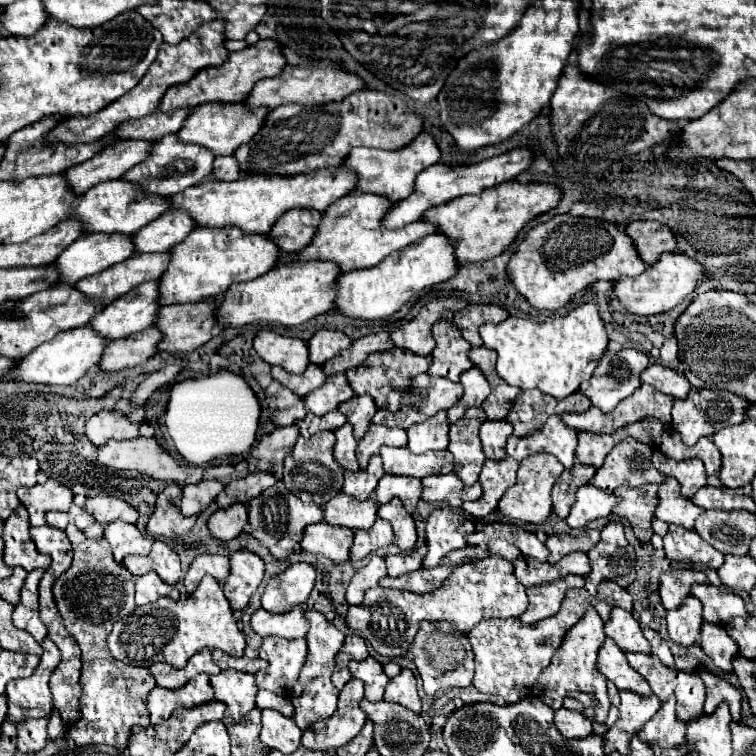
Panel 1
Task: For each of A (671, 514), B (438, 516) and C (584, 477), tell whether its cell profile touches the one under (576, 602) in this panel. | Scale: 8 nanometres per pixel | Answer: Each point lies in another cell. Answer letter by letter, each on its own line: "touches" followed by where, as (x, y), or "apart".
A: apart
B: apart
C: apart

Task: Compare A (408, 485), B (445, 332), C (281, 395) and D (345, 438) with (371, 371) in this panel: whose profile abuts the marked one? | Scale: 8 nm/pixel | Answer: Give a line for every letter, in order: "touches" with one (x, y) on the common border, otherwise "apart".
A: apart
B: touches (431, 363)
C: apart
D: apart

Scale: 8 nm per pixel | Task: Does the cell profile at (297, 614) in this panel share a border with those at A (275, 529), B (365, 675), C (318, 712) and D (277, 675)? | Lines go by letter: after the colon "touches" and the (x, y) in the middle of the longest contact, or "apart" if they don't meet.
A: apart
B: apart
C: touches (306, 622)
D: touches (283, 637)

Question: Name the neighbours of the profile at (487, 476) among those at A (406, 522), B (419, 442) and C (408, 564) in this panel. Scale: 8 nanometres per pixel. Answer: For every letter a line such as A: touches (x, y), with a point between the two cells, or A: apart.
A: apart
B: apart
C: apart

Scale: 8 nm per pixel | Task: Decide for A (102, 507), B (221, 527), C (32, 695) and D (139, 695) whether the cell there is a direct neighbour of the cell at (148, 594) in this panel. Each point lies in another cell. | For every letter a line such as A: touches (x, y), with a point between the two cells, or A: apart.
A: apart
B: apart
C: apart
D: touches (134, 592)

